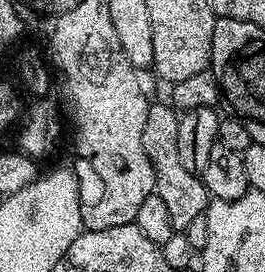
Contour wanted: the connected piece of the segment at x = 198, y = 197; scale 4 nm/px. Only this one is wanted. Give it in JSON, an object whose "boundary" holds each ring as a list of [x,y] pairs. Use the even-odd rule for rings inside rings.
{"boundary":[[[156,101],[150,105],[147,121],[143,123],[143,152],[147,152],[147,160],[151,160],[155,176],[153,189],[167,207],[174,231],[184,232],[195,216],[204,214],[211,199],[204,182],[198,175],[187,172],[183,159],[179,157],[179,114],[172,105],[164,106]]]}

